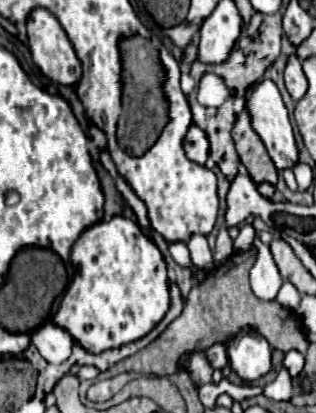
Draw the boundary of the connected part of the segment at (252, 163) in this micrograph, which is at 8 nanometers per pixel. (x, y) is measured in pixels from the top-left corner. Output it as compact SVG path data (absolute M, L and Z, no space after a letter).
M248 117L236 119L234 129L232 129L232 139L234 139L236 151L240 155L240 161L250 171L252 181L254 183L268 181L268 183L276 185L276 181L278 181L276 167L274 167L272 159L268 159L268 153L266 153L266 147L262 143L260 135L256 135L256 131L252 131Z

